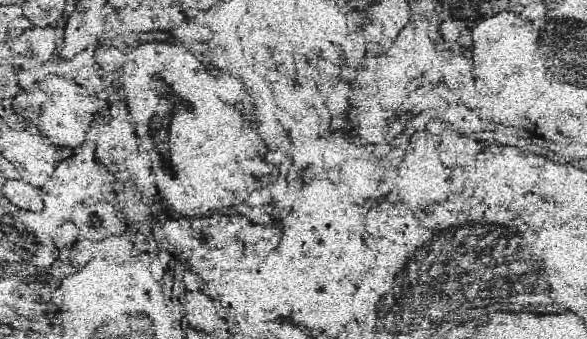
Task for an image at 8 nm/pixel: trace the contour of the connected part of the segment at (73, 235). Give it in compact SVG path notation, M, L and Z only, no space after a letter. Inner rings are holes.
M65 222L65 224L61 224L61 226L57 228L57 232L55 232L55 246L57 246L57 248L69 248L69 246L73 246L79 238L81 238L81 234L79 234L79 230L75 228L75 224Z

